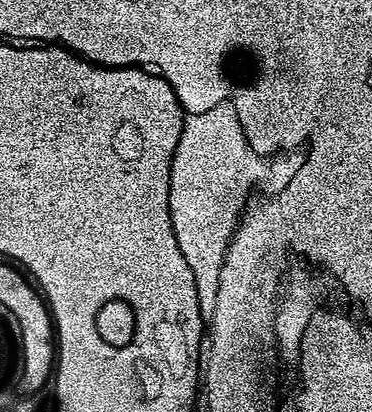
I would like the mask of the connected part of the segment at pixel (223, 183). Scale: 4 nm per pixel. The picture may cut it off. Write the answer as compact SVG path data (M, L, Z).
M217 108L195 118L195 132L185 132L182 138L181 150L193 154L195 158L189 162L191 166L179 174L173 174L172 191L175 201L172 205L173 223L177 229L177 236L182 240L182 249L186 249L190 265L195 271L195 280L201 289L201 317L208 320L215 310L215 296L219 288L219 272L221 265L227 261L229 244L233 240L233 233L246 213L245 201L249 198L249 190L256 186L284 187L289 184L293 174L298 171L299 154L297 152L282 152L276 158L259 158L253 160L249 154L249 142L245 142L245 126L237 126L235 116L227 108Z

